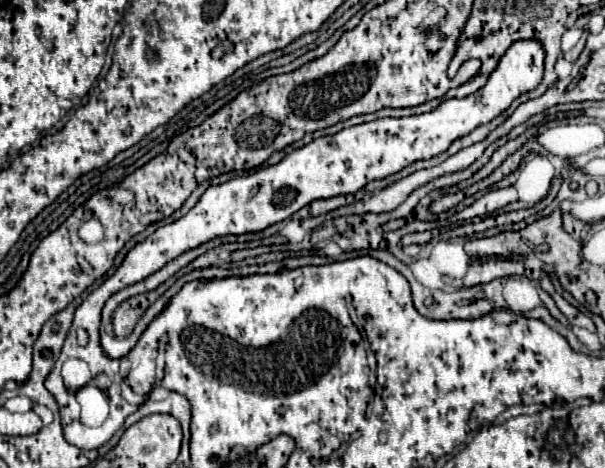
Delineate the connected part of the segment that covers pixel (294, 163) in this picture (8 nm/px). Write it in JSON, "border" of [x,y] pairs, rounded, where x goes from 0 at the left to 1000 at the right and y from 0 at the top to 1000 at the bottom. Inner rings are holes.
{"border":[[[883,83],[853,88],[830,118],[823,143],[810,156],[803,182],[797,190],[790,190],[787,199],[780,199],[767,212],[740,212],[724,233],[717,233],[711,241],[664,250],[664,254],[621,254],[612,263],[565,276],[555,288],[519,297],[516,306],[509,306],[496,318],[486,318],[463,348],[456,348],[450,357],[420,363],[400,378],[388,378],[377,391],[344,400],[337,408],[337,417],[331,421],[331,429],[304,464],[258,489],[245,511],[238,511],[235,519],[218,528],[212,536],[212,545],[205,549],[202,566],[192,575],[192,583],[182,588],[162,618],[155,618],[122,669],[119,712],[129,699],[142,703],[149,716],[145,737],[132,741],[126,733],[126,724],[109,724],[89,788],[76,806],[76,831],[89,844],[96,870],[99,870],[99,895],[102,895],[102,917],[106,917],[109,942],[132,955],[132,959],[162,959],[205,908],[208,891],[218,882],[218,870],[225,874],[225,865],[215,865],[198,844],[202,806],[195,797],[195,771],[179,767],[165,741],[165,720],[162,720],[165,665],[182,630],[188,630],[192,622],[198,622],[212,609],[221,609],[225,600],[248,592],[251,583],[268,575],[278,558],[291,553],[304,536],[321,532],[354,506],[433,494],[460,472],[476,468],[483,455],[512,438],[522,425],[545,425],[555,417],[598,408],[612,387],[635,382],[648,370],[658,370],[661,361],[681,353],[684,344],[714,340],[714,335],[734,327],[750,297],[767,293],[777,280],[783,280],[790,267],[813,259],[830,237],[836,237],[853,207],[886,190],[899,165],[899,122],[902,122],[902,109],[896,105],[893,88],[883,88]],[[116,763],[139,767],[152,797],[179,797],[179,806],[188,818],[179,831],[182,887],[165,912],[145,912],[132,900],[129,861],[106,831],[99,784]]]}

